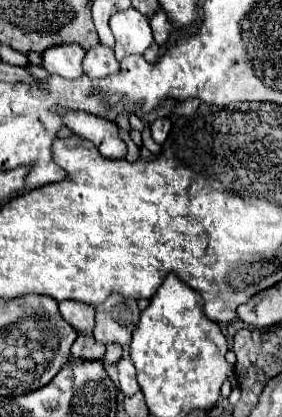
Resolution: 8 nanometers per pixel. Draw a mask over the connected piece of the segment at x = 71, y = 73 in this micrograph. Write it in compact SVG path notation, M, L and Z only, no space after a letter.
M79 44L53 46L47 52L43 52L43 68L49 74L59 74L63 78L79 78L83 76L81 68L83 56L85 50Z

